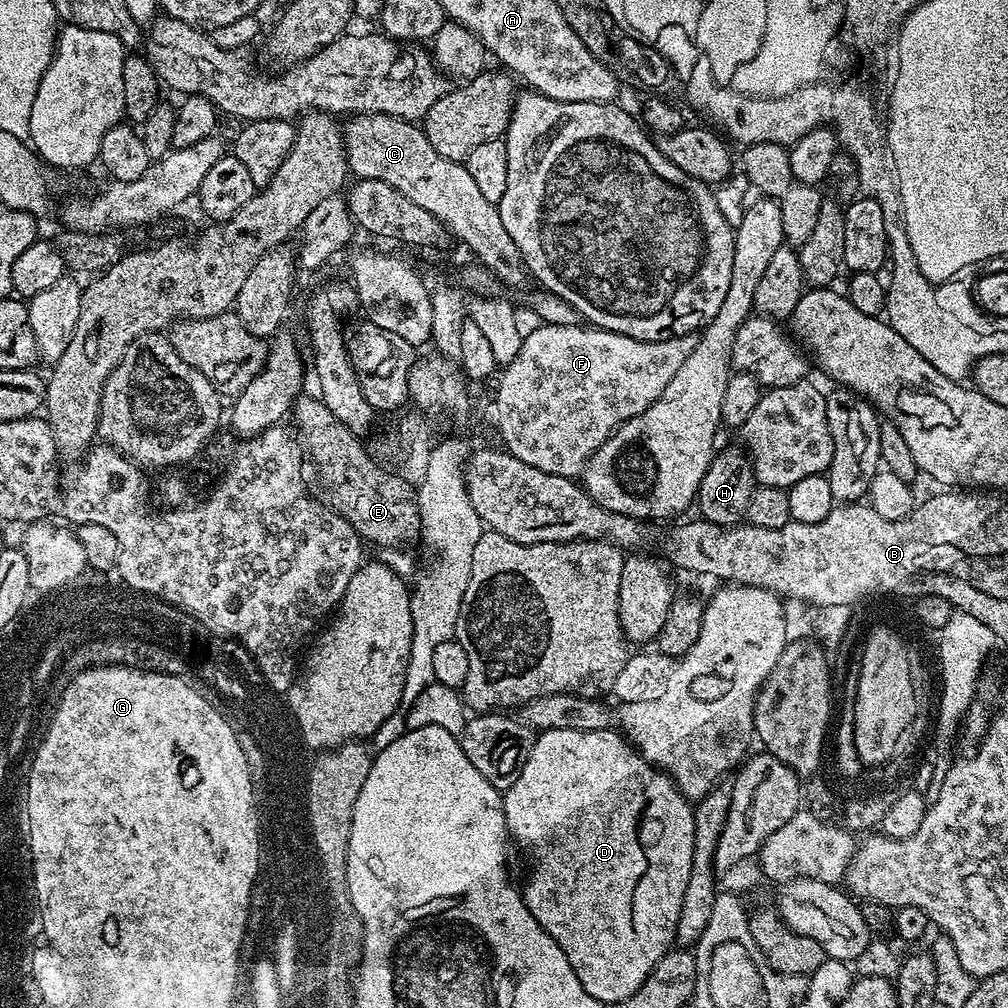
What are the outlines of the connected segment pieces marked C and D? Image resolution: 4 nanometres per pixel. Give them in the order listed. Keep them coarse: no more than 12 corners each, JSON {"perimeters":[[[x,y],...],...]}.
{"perimeters":[[[343,125],[353,177],[430,210],[501,285],[530,273],[497,205],[423,127]],[[616,730],[503,789],[522,895],[590,998],[676,944],[694,808]]]}

